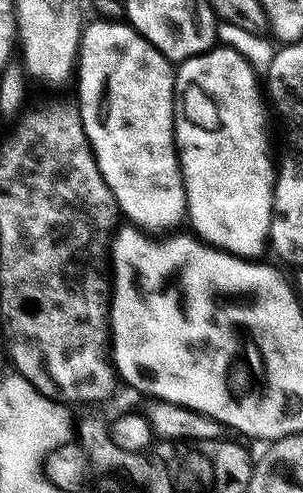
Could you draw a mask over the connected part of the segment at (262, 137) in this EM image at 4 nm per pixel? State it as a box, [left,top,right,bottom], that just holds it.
[176,46,277,257]

